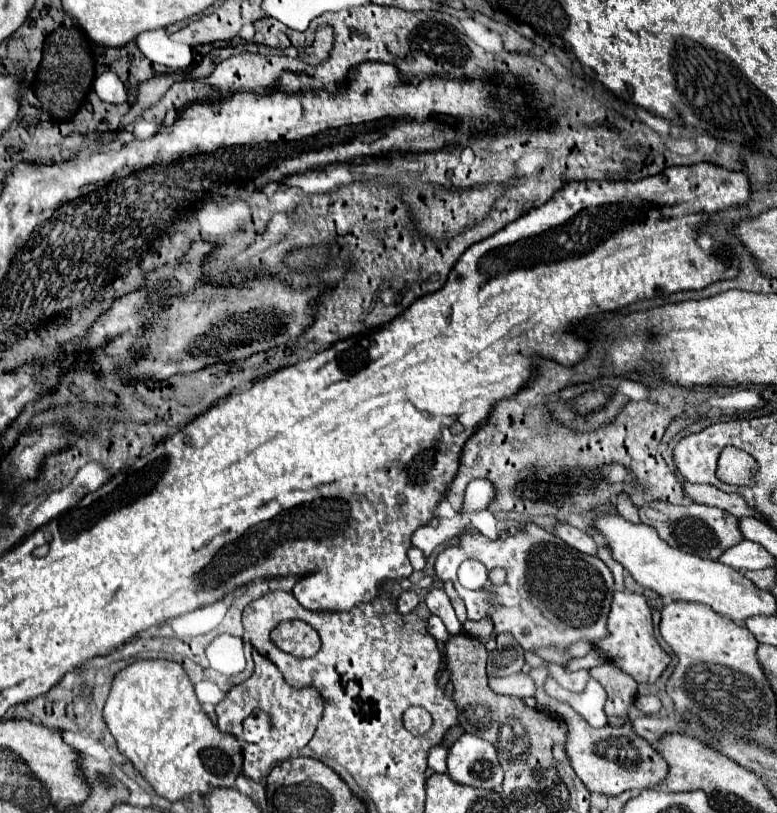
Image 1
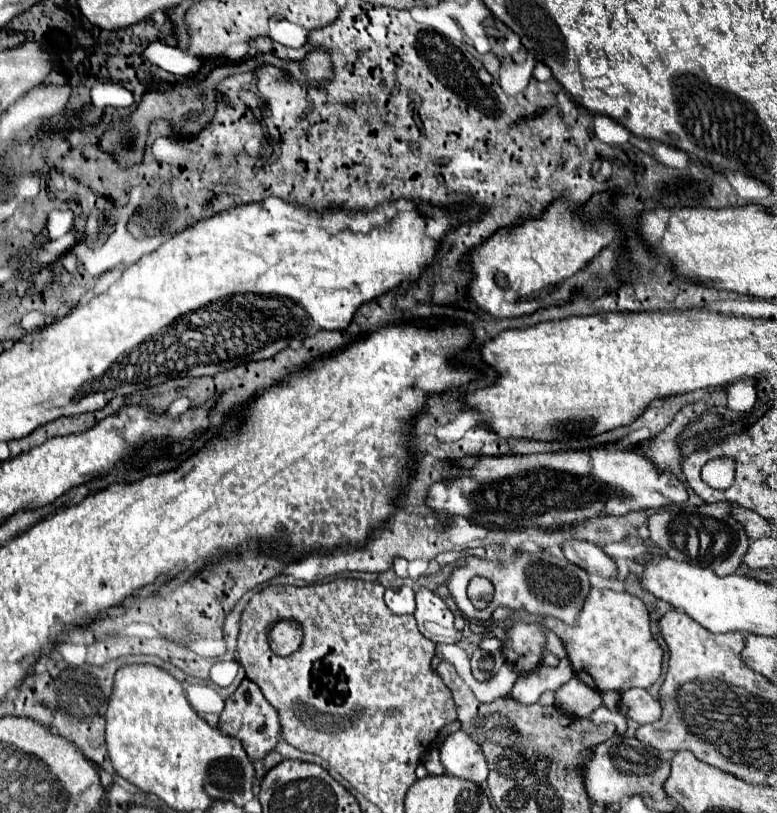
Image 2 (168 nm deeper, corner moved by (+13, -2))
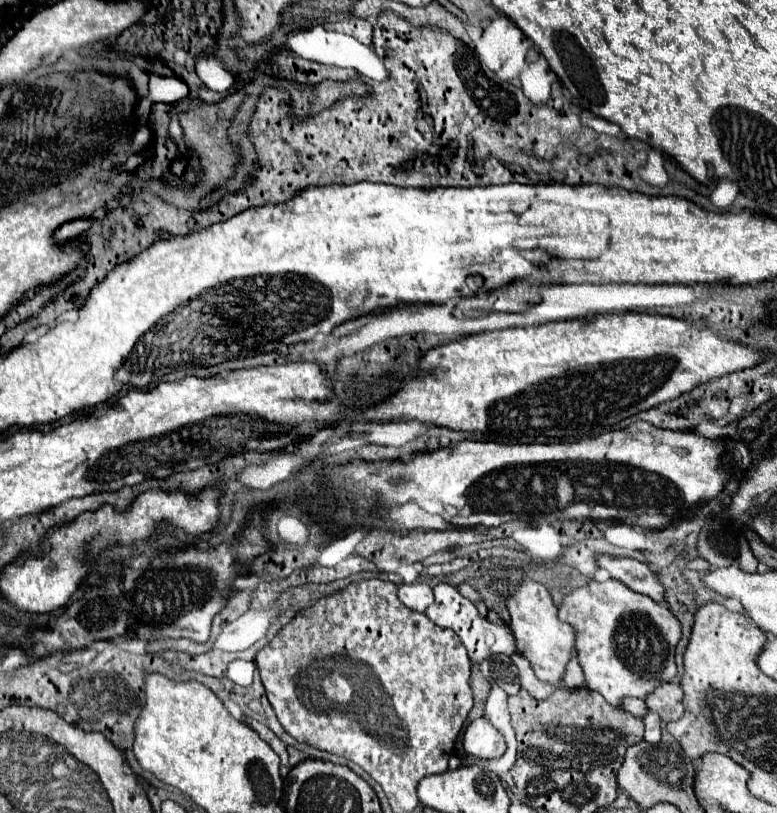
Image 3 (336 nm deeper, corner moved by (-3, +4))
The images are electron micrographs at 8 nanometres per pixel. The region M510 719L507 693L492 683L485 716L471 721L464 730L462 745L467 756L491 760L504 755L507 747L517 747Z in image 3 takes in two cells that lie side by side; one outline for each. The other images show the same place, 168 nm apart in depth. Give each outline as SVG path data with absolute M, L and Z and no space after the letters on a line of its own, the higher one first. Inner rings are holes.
M493 683L487 697L485 717L505 735L507 747L517 747L516 736L510 724L511 718L507 708L507 693Z
M485 716L471 721L463 734L462 745L467 756L491 760L504 755L507 749L505 735Z

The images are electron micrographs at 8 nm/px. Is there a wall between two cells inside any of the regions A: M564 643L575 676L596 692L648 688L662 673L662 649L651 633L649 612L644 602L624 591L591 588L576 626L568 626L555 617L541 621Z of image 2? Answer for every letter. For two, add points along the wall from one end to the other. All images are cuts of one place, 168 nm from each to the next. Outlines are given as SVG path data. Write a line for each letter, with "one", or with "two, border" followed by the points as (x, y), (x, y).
A: one

